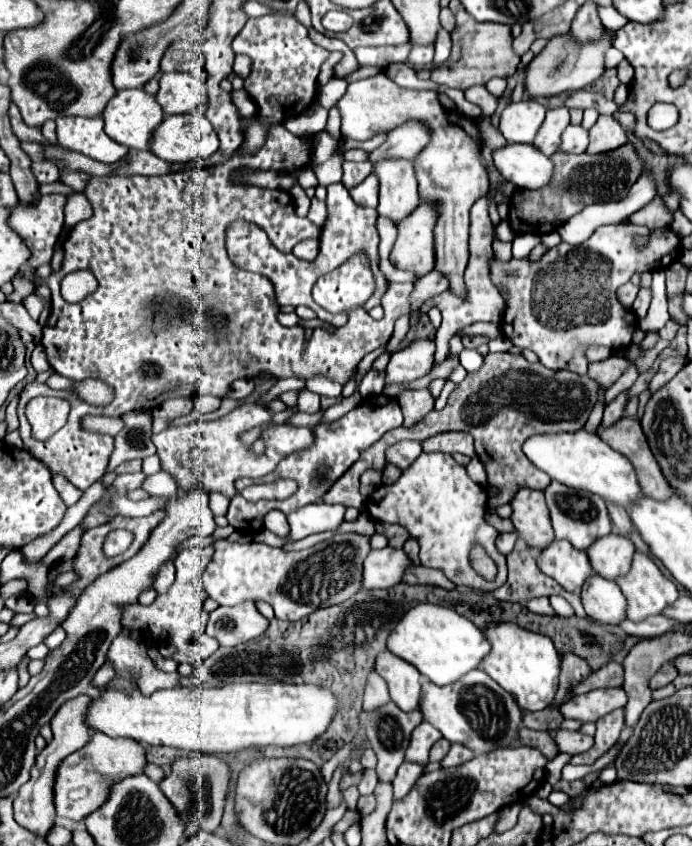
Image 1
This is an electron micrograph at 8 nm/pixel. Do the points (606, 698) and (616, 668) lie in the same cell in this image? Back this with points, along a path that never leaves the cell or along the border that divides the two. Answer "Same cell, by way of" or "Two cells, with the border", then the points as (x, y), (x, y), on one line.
Two cells, with the border (575, 697), (577, 695), (585, 694), (595, 689), (622, 687)

